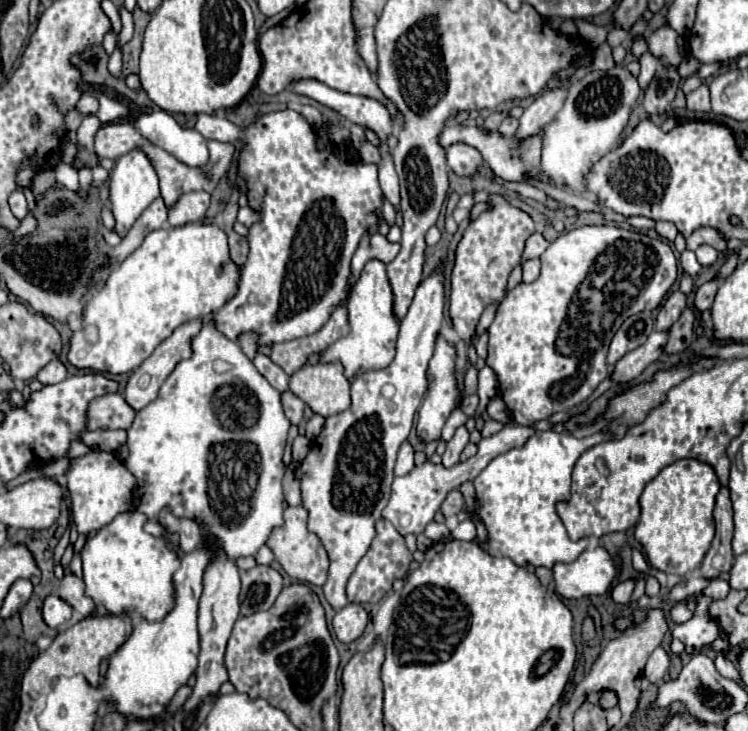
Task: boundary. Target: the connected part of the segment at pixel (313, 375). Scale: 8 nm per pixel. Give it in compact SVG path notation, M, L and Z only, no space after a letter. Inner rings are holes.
M340 363L304 365L292 377L288 389L316 415L328 417L350 407L350 383Z

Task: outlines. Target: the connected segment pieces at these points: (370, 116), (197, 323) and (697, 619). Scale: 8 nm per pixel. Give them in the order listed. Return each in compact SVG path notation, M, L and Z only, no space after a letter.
M314 79L296 81L292 85L292 91L300 93L300 95L306 95L306 97L310 97L310 99L338 111L342 117L350 119L352 123L374 129L382 141L390 133L394 133L388 109L380 101L350 95L350 93L340 93L340 91L330 89L328 85L324 85L320 81L314 81Z
M192 319L192 321L184 323L184 325L180 325L180 327L172 333L172 337L168 337L166 341L162 341L162 343L156 347L156 351L130 375L128 385L126 385L126 391L124 391L124 397L126 397L126 401L128 401L136 411L142 409L142 407L146 407L150 401L154 401L156 395L158 395L160 385L166 381L166 377L170 375L170 371L174 371L174 367L176 367L182 359L188 359L188 357L190 357L190 343L192 343L194 335L198 335L198 331L200 331L202 327L204 327L204 321L202 321L202 319Z
M700 595L696 601L696 609L692 613L692 619L686 623L680 623L672 629L672 635L680 639L688 651L702 649L706 645L712 645L720 637L718 623L708 615L708 605L712 603L712 597Z

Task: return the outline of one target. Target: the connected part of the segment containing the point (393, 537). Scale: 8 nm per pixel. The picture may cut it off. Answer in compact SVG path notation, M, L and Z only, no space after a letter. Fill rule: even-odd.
M382 519L376 523L376 537L368 549L368 553L358 563L356 571L350 577L348 587L348 599L352 603L378 603L390 589L394 579L402 579L408 573L408 567L412 563L412 553L406 549L404 537L392 527L390 521Z

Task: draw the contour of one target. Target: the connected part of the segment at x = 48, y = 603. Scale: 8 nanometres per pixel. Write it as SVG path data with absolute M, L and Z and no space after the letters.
M48 595L44 599L44 607L42 607L42 617L44 617L44 623L50 627L50 629L58 629L62 627L72 615L72 607L62 601L58 595Z

